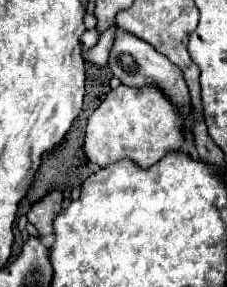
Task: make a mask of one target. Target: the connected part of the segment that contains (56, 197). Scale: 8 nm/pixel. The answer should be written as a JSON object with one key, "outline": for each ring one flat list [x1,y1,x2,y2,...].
{"outline":[[49,191,29,209,27,219,37,227,37,231,43,237,53,235,53,221,61,211,61,201,63,201,63,195,59,191]]}

